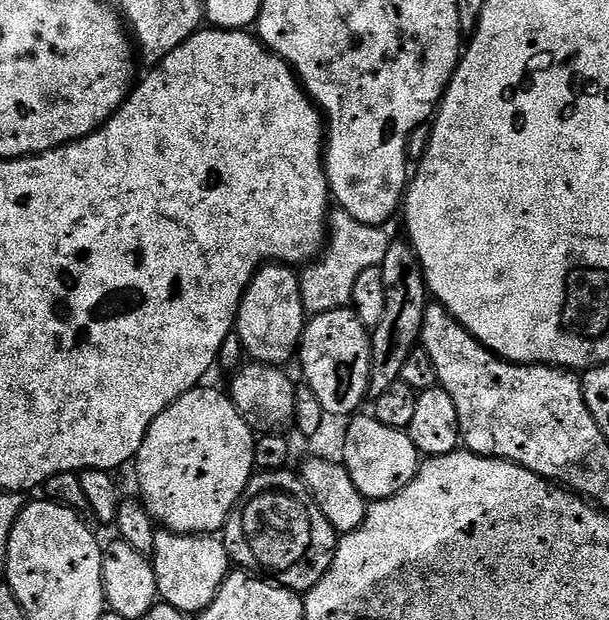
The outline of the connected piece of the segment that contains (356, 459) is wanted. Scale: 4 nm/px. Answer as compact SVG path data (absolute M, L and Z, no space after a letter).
M372 414L361 415L354 415L348 421L343 463L351 474L351 482L359 486L366 501L386 500L399 494L399 490L413 481L419 467L419 453L408 431L391 430L391 426L383 426L383 422L379 422Z

